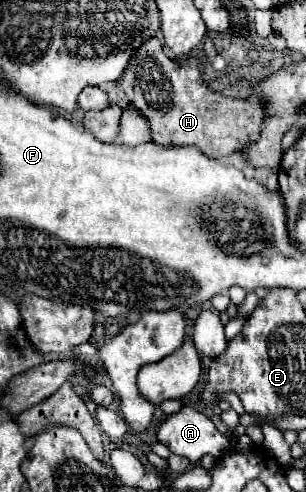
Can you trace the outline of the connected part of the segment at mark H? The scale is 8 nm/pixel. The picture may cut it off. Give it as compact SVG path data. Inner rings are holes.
M145 40L121 78L131 106L139 110L151 126L151 140L159 146L197 146L211 158L229 156L249 148L261 136L265 118L265 98L229 98L207 88L201 60L190 58L184 64L169 60L161 52L161 40Z

